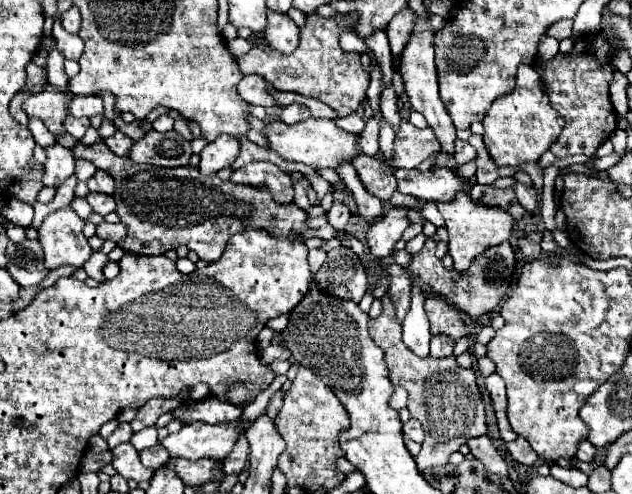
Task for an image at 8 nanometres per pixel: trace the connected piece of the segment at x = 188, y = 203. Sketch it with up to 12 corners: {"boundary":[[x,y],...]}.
{"boundary":[[103,140],[75,158],[115,180],[129,254],[183,246],[213,262],[233,234],[315,230],[265,186],[193,166],[161,170]]}

